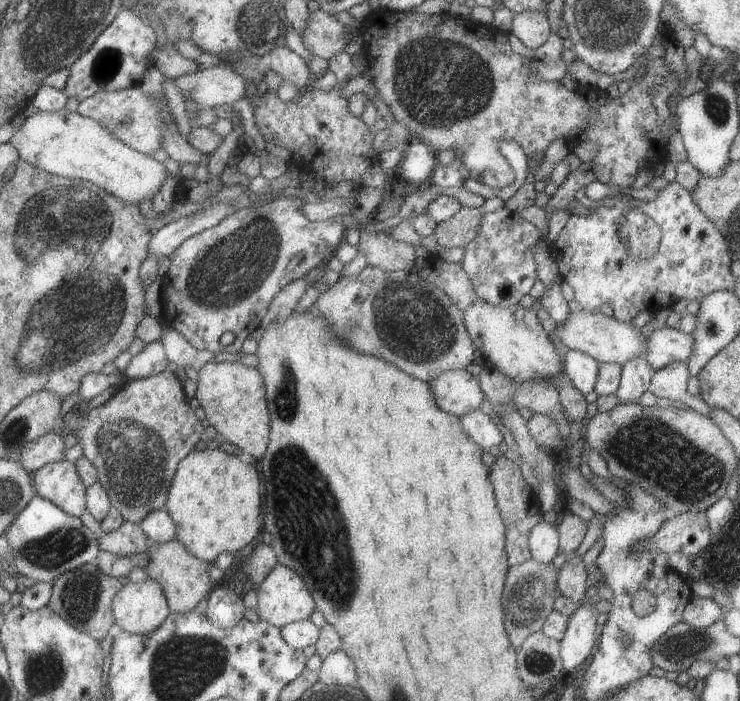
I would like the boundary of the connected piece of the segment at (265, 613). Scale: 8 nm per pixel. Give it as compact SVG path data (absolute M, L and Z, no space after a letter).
M280 563L272 568L272 572L260 582L260 588L256 591L258 604L256 606L257 614L262 621L269 622L278 628L282 628L292 622L306 620L310 614L316 610L316 603L304 584L304 580L291 568Z

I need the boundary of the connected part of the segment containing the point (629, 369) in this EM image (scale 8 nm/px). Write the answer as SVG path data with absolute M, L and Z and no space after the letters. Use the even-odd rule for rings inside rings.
M636 356L623 364L621 383L615 392L618 400L623 403L636 403L636 400L649 390L655 370L645 356Z

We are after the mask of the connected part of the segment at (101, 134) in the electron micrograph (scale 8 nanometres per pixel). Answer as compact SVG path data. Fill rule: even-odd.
M66 108L56 112L37 110L30 116L24 117L24 123L14 128L13 137L9 143L16 148L22 160L53 175L90 181L102 190L106 190L108 194L124 200L126 204L139 204L143 200L152 199L166 178L167 169L163 163L148 154L130 148L128 144L118 140L114 134L110 134L100 122L77 112L70 112Z

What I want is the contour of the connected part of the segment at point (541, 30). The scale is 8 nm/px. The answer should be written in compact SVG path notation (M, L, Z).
M524 10L514 15L510 32L516 35L528 48L537 49L550 38L550 20L546 12Z

